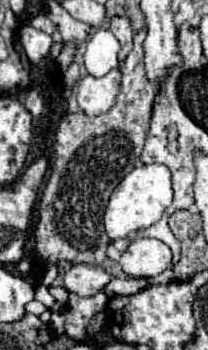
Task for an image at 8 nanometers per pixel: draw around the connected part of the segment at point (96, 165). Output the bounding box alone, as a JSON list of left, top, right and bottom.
[35,30,157,264]

